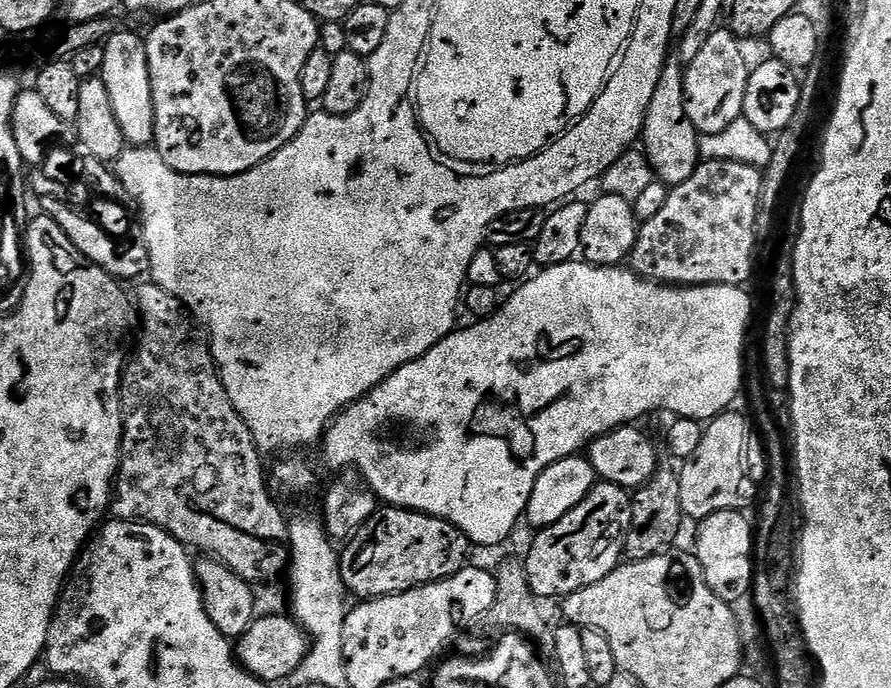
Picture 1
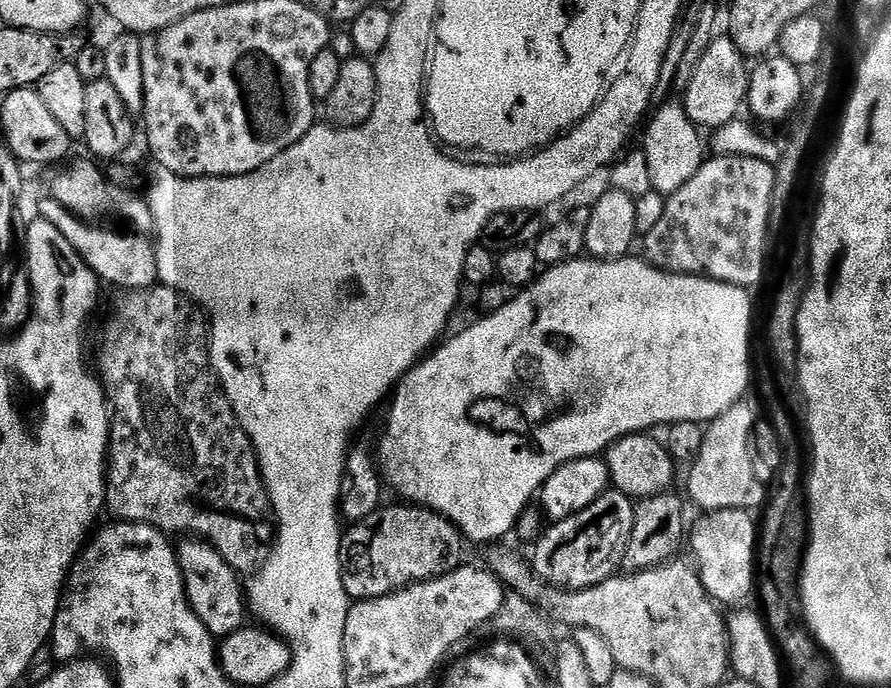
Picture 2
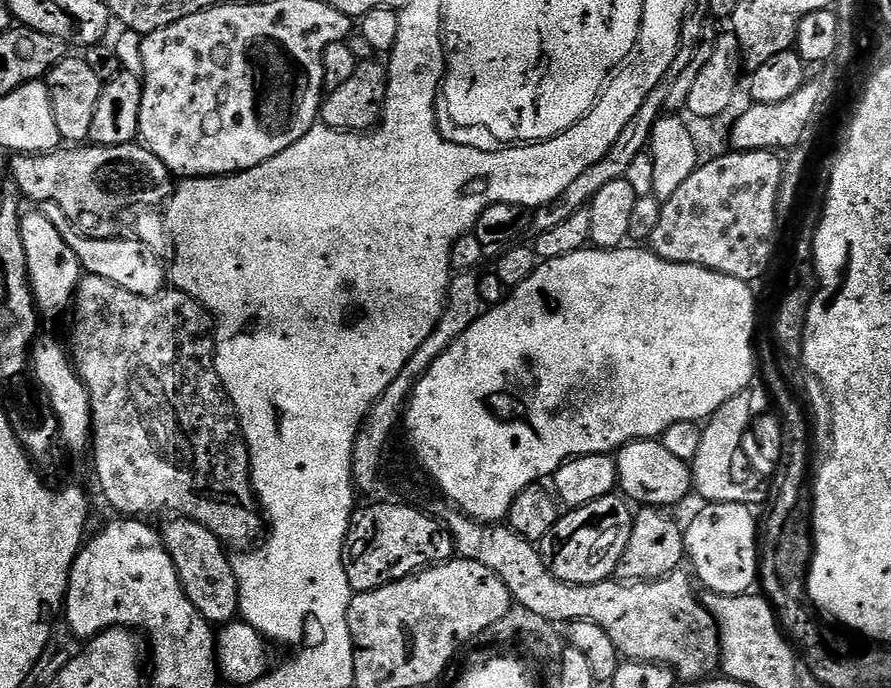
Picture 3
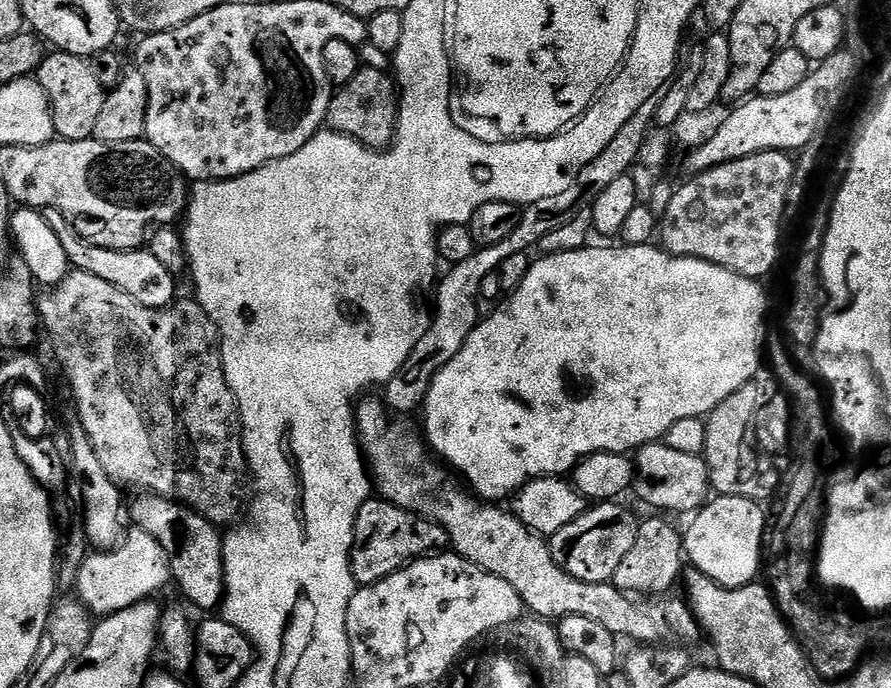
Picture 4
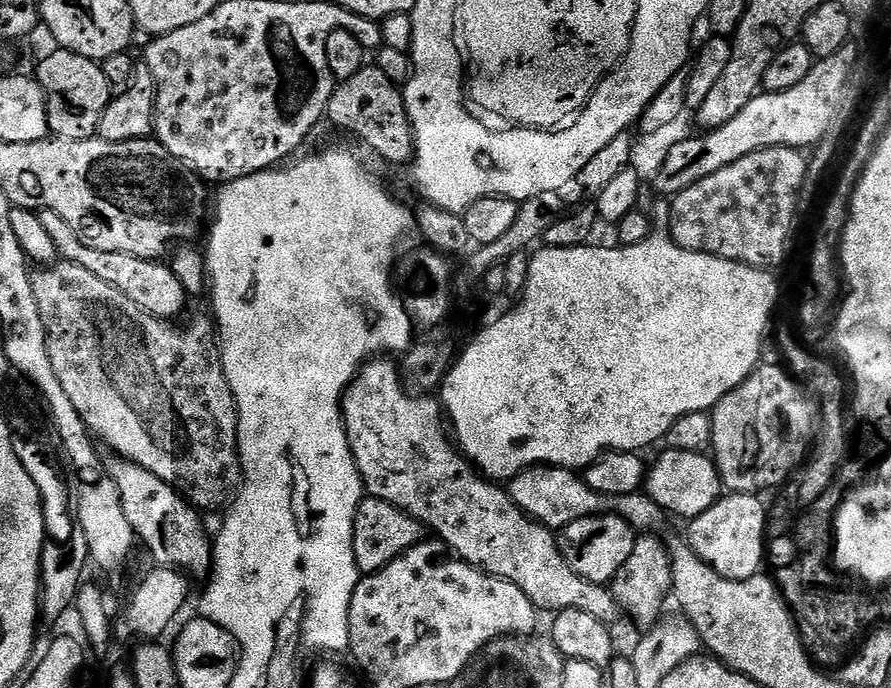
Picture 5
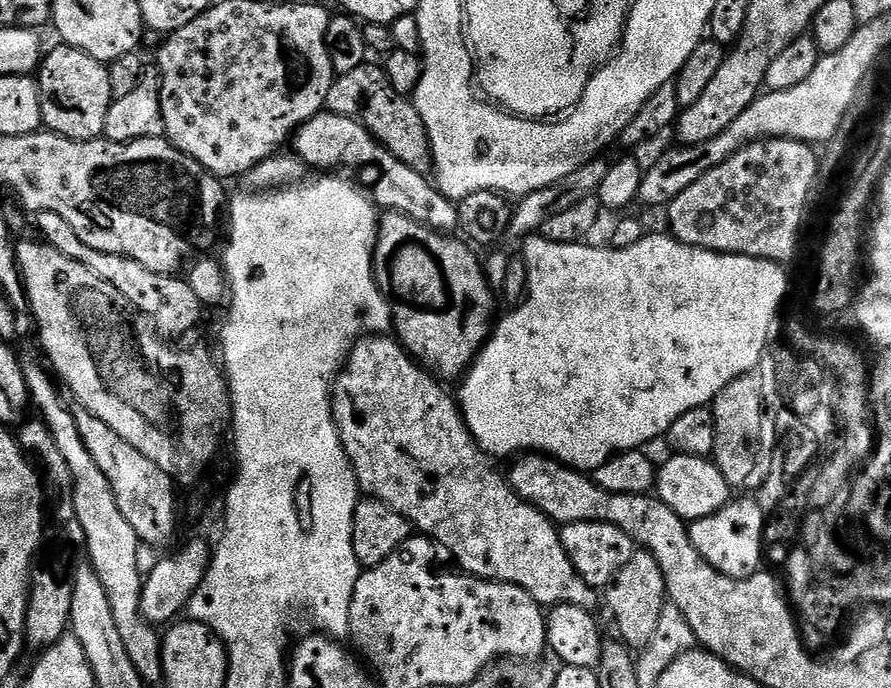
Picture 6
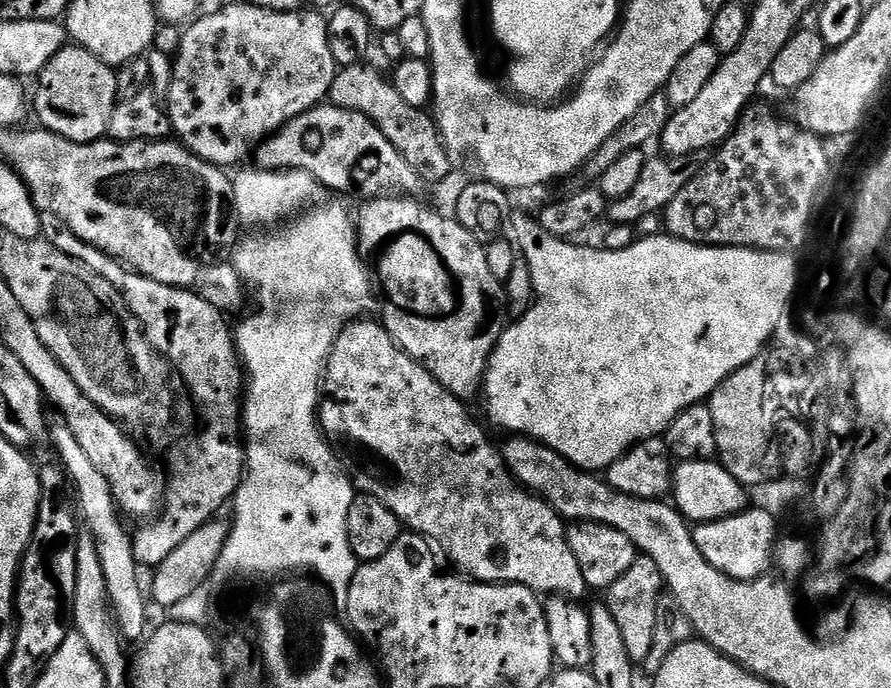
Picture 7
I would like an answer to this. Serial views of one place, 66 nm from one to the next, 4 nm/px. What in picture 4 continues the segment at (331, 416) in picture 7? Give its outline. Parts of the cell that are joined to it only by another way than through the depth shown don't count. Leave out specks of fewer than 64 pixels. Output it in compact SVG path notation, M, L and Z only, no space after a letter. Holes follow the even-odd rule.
M361 399L355 405L356 431L362 455L370 469L370 480L375 491L377 488L380 491L377 493L394 506L418 514L427 520L433 520L435 524L442 526L442 530L448 536L451 551L455 552L457 556L474 562L482 570L510 582L510 586L514 586L514 590L518 590L525 609L531 615L549 622L558 622L564 616L582 614L582 618L594 618L594 622L606 626L606 630L610 630L617 638L624 639L625 636L628 640L636 640L632 642L640 646L656 646L661 642L671 641L668 640L671 636L676 639L673 640L676 642L692 640L695 638L696 632L698 636L698 625L687 607L681 606L672 612L671 606L666 602L667 599L629 598L625 593L619 592L611 582L587 584L570 574L566 574L566 570L562 570L554 562L552 549L545 537L537 536L536 533L529 530L516 516L512 515L507 507L485 502L473 495L471 491L461 487L450 475L449 469L437 459L432 449L428 447L425 437L418 431L417 425L415 428L412 424L403 424L400 421L403 419L393 418L383 399L368 399Z

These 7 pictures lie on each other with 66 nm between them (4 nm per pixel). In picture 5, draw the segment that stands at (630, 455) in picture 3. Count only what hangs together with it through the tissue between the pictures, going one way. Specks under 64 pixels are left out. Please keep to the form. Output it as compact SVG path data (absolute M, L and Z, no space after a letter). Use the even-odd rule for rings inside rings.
M668 448L647 469L646 495L665 513L685 516L685 521L690 522L716 504L722 495L722 485L711 455Z

